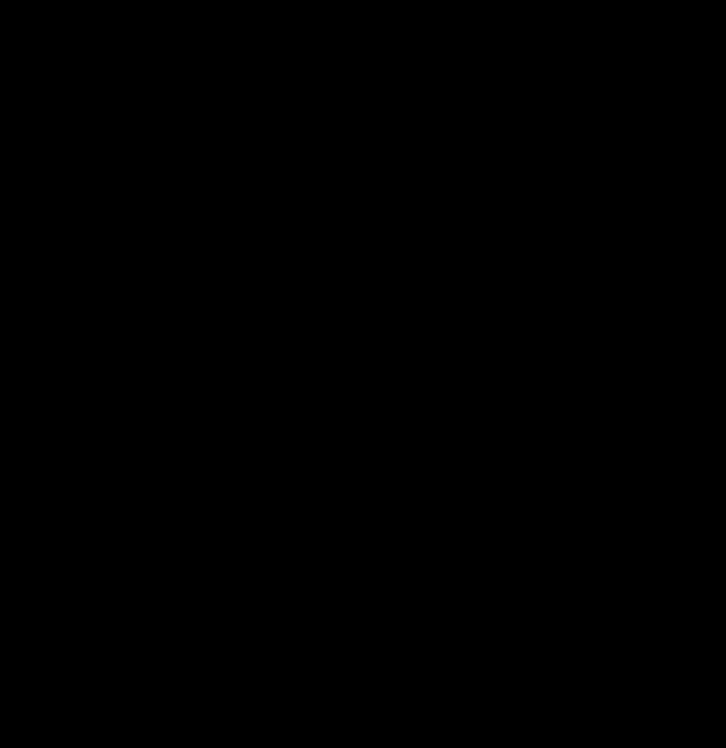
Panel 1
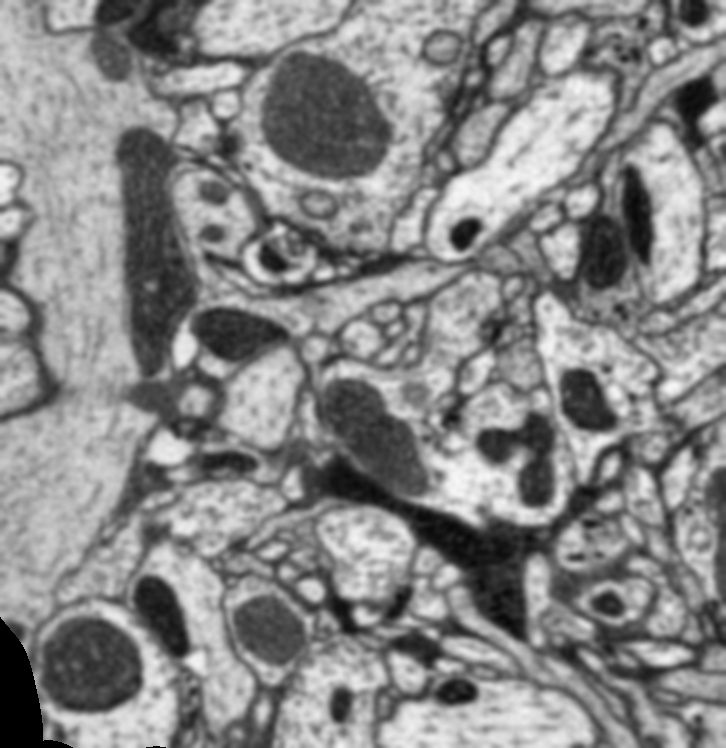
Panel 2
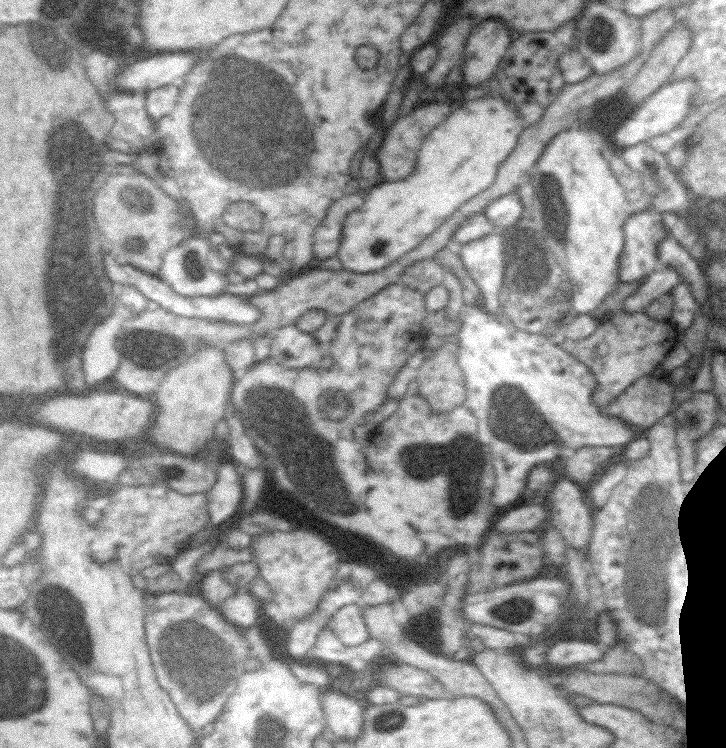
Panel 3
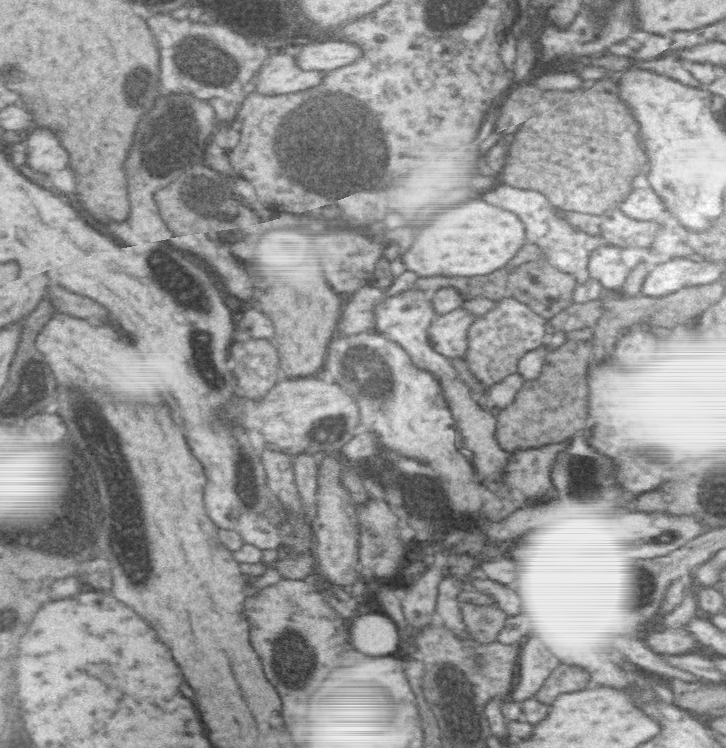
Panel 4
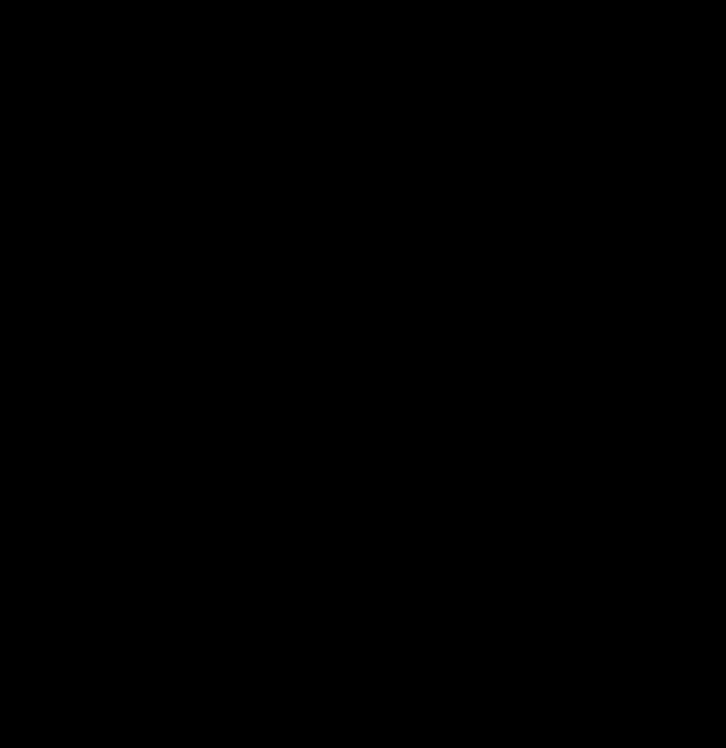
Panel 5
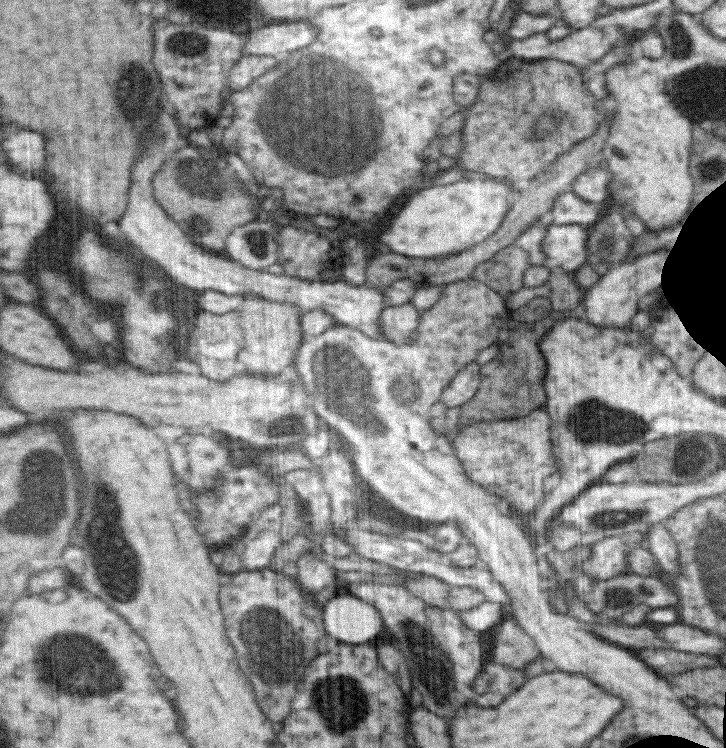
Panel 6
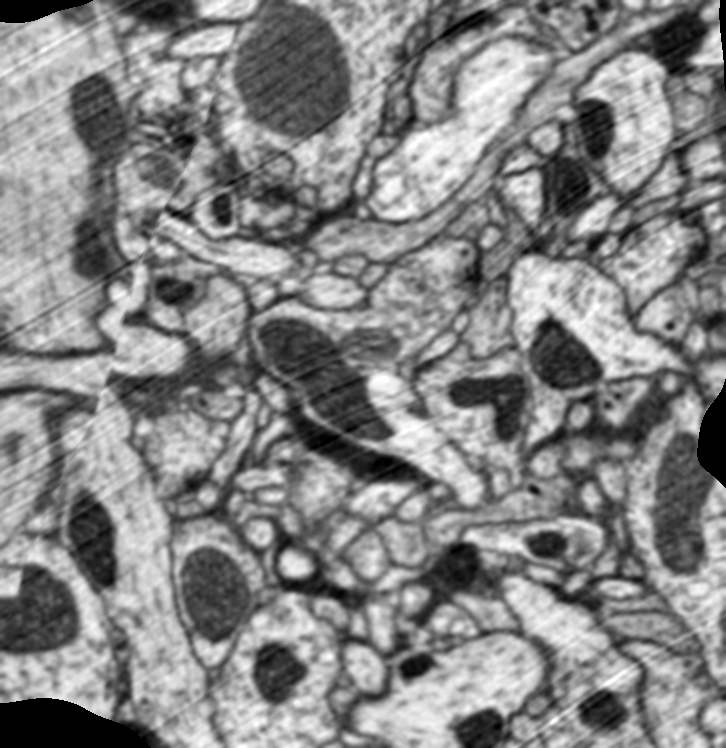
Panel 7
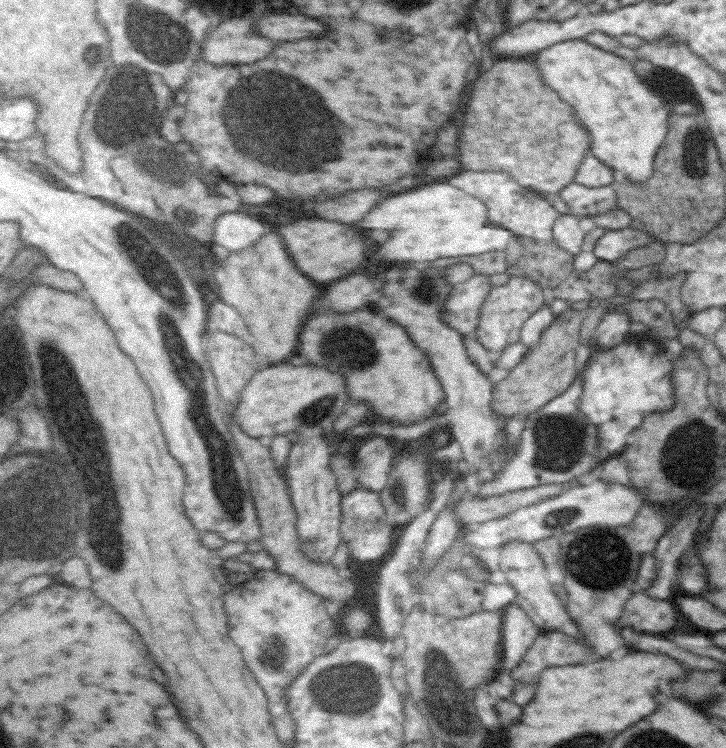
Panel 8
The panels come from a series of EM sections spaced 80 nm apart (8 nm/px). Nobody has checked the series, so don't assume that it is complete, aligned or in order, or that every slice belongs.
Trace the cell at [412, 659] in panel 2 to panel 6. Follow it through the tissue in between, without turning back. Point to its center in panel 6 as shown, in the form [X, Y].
[431, 732]

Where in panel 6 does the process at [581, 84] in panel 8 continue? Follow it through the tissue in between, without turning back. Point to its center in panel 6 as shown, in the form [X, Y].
[648, 155]

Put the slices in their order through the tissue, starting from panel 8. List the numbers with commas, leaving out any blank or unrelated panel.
8, 4, 6, 7, 3, 2

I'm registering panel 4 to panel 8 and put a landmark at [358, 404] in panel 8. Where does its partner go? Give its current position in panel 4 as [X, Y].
[371, 422]

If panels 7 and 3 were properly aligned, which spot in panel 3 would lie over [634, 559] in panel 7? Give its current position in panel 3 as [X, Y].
[602, 617]

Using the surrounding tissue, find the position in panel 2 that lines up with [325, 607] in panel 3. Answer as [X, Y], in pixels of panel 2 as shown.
[394, 580]

